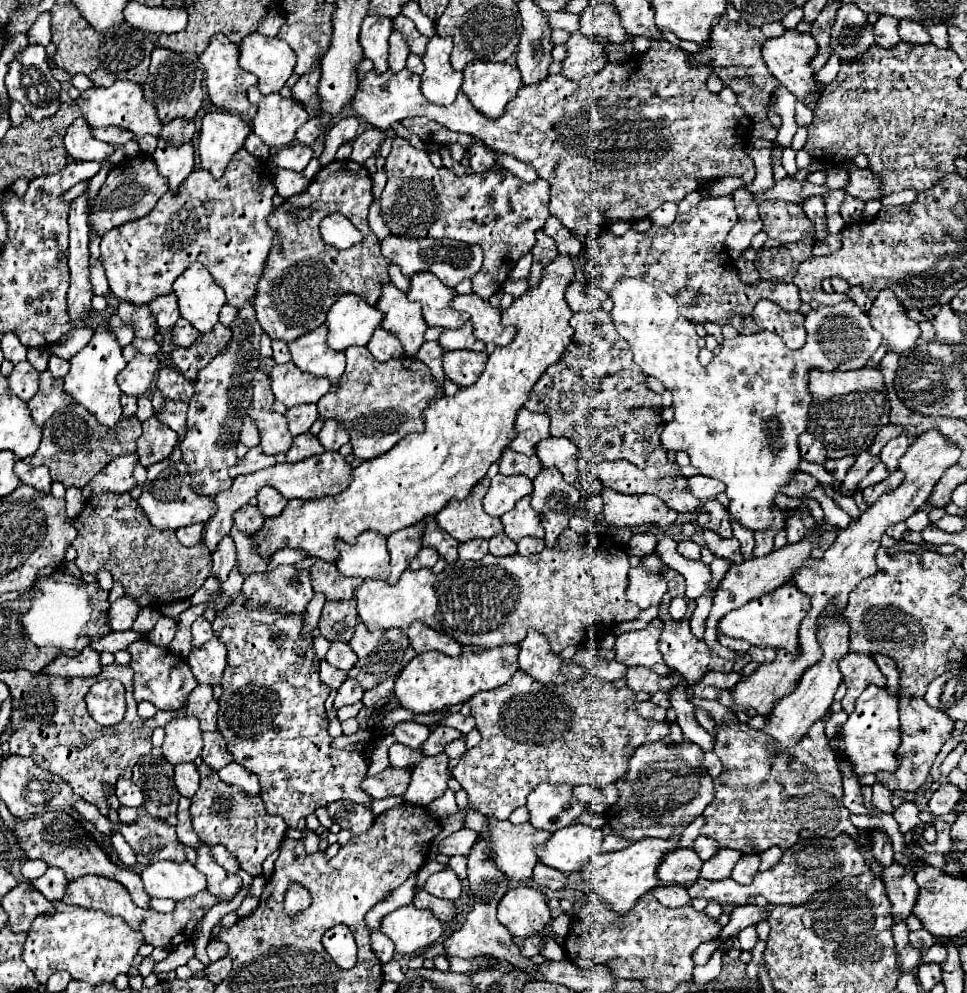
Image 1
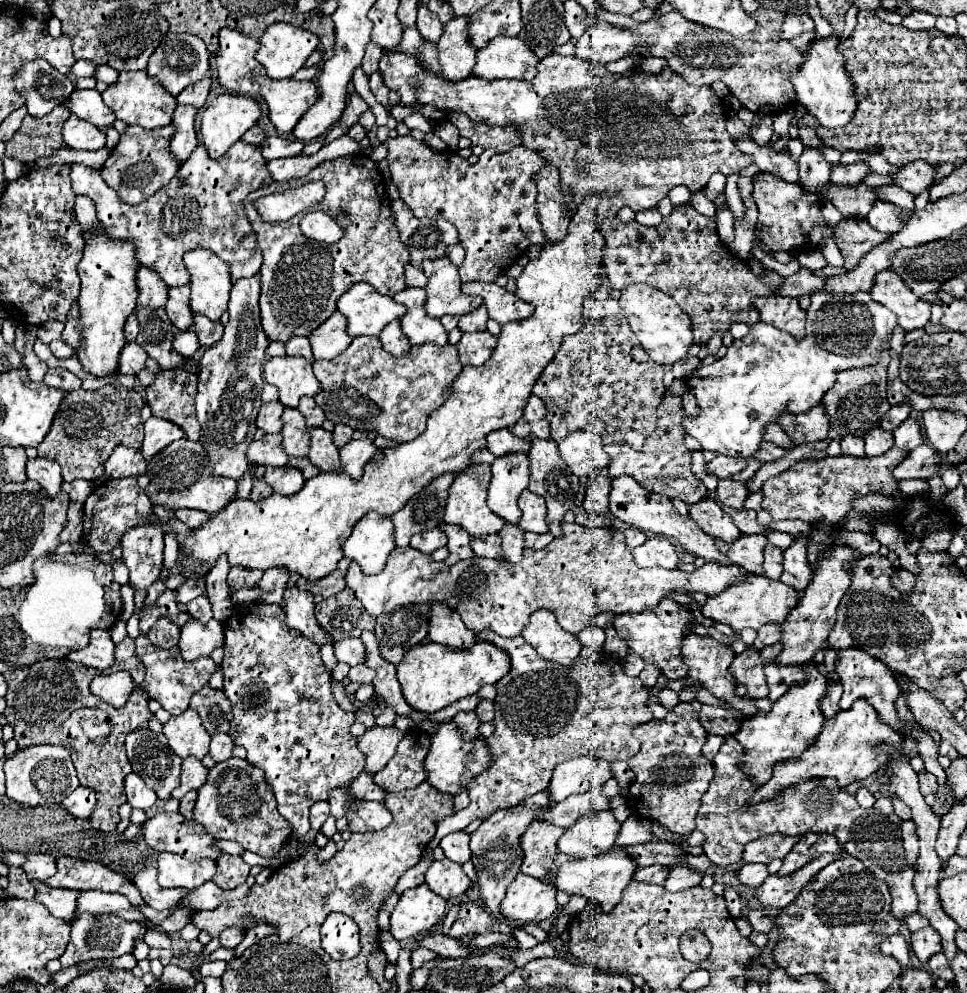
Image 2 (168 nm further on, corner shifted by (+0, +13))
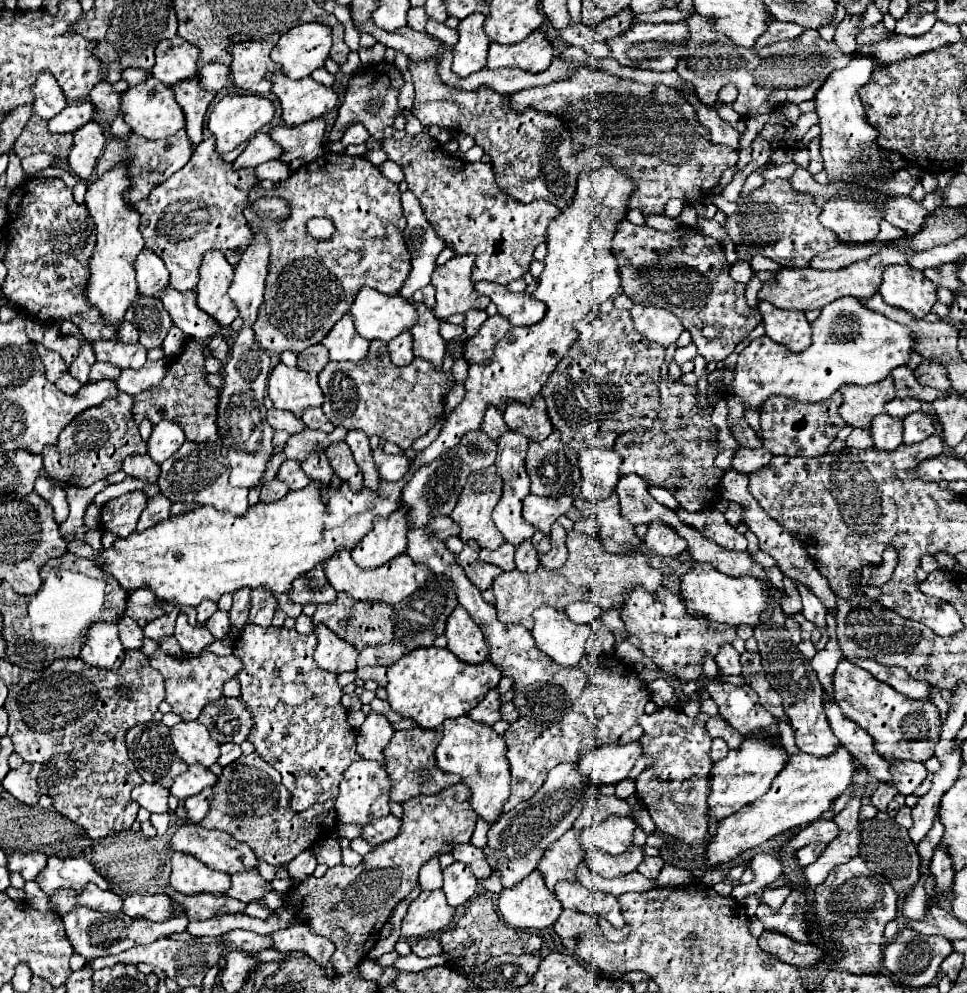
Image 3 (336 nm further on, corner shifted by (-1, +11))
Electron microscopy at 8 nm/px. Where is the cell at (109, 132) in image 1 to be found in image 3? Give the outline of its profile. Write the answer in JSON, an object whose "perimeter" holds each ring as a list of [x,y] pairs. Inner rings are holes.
{"perimeter":[[[90,100],[84,102],[68,102],[68,106],[58,112],[52,120],[48,120],[48,128],[54,134],[62,134],[62,132],[74,132],[78,130],[82,124],[88,124],[96,118],[96,106]]]}

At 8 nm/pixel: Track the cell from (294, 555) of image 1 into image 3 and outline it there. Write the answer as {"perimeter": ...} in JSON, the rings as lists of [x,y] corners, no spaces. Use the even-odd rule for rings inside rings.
{"perimeter":[[[254,588],[252,590],[252,606],[250,606],[250,616],[248,622],[258,622],[260,626],[270,626],[272,616],[276,612],[276,596],[268,588]]]}

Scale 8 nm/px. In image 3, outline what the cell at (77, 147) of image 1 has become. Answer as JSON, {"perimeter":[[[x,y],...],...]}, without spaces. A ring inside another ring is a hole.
{"perimeter":[[[90,122],[78,128],[76,132],[72,132],[72,138],[74,138],[74,144],[68,154],[68,164],[76,176],[86,180],[92,174],[96,160],[102,156],[104,142],[106,142],[104,130],[100,124]]]}

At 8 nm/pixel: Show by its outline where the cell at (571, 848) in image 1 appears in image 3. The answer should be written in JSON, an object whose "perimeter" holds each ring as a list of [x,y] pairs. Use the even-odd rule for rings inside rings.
{"perimeter":[[[608,816],[604,822],[584,828],[578,842],[582,850],[596,848],[606,854],[622,854],[632,844],[636,822],[632,818]]]}

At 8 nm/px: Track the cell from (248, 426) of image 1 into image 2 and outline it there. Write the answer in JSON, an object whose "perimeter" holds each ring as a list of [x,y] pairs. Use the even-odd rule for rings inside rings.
{"perimeter":[[[279,402],[263,404],[257,416],[257,428],[261,428],[267,434],[275,434],[281,430],[281,410],[283,406]]]}

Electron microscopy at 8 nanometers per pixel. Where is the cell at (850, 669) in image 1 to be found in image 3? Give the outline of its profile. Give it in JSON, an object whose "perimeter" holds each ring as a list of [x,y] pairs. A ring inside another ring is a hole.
{"perimeter":[[[842,660],[834,672],[834,700],[846,718],[856,722],[874,738],[882,756],[892,760],[926,762],[934,754],[942,726],[938,708],[934,704],[918,704],[918,700],[902,696],[850,660]]]}

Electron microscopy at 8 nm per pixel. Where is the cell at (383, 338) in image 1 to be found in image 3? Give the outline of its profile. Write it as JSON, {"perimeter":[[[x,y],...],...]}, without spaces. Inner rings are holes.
{"perimeter":[[[402,332],[400,336],[396,336],[394,340],[388,342],[388,352],[390,358],[396,366],[406,366],[412,362],[414,352],[412,352],[412,334],[410,332]]]}

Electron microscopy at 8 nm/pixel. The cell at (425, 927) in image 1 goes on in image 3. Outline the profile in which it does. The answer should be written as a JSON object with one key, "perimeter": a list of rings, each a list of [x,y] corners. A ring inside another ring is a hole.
{"perimeter":[[[442,890],[422,892],[416,900],[410,902],[408,912],[400,924],[402,938],[420,938],[428,932],[438,932],[446,928],[452,916],[454,908],[448,906]]]}

